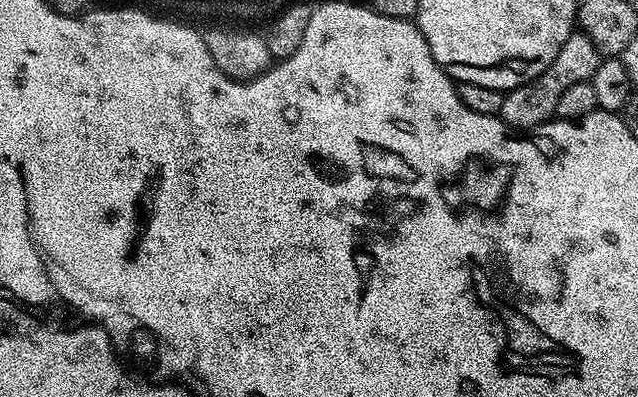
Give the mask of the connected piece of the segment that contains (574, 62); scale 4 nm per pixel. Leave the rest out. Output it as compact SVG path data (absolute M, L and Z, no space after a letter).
M582 30L572 32L565 46L561 46L555 61L545 71L537 74L537 78L510 89L504 95L499 116L512 130L531 130L527 128L535 128L538 124L543 123L546 125L555 116L557 101L561 99L561 94L565 94L565 90L569 90L569 86L577 82L590 81L591 75L597 70L600 59L599 49Z

